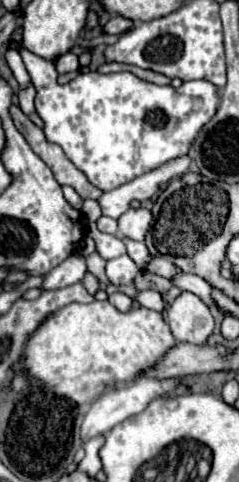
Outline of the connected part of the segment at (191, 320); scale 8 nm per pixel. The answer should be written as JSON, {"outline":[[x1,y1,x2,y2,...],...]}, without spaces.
{"outline":[[183,291,167,311,171,333,177,341,205,345,213,333,215,321,209,307,197,297]]}

